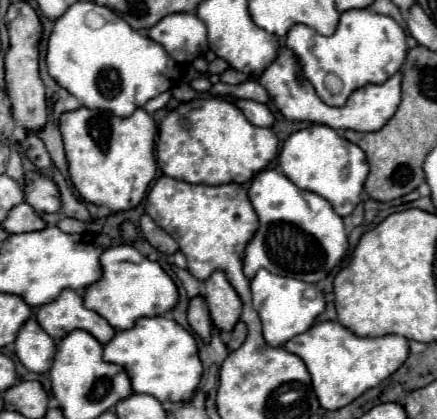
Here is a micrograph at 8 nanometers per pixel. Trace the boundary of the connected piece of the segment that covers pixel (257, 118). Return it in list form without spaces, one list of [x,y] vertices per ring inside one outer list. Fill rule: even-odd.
[[[242,99],[236,101],[236,105],[244,111],[244,115],[248,117],[250,123],[254,123],[258,127],[272,127],[274,115],[268,105],[258,103],[258,101],[242,101]]]

